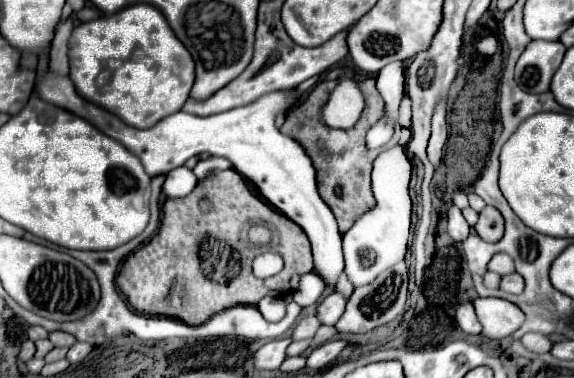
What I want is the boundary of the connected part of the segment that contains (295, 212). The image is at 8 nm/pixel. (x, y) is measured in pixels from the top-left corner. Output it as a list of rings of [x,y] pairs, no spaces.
[[[47,69],[43,81],[35,83],[35,91],[43,101],[53,103],[61,109],[75,113],[77,117],[87,119],[105,135],[123,143],[131,153],[135,153],[141,159],[145,171],[151,177],[165,175],[171,169],[181,167],[189,157],[199,153],[209,153],[229,159],[233,163],[233,169],[239,171],[245,179],[249,179],[277,211],[281,211],[285,217],[295,221],[307,233],[313,247],[315,271],[323,277],[327,285],[337,283],[343,271],[341,233],[337,229],[337,221],[331,209],[327,207],[327,203],[317,193],[317,179],[315,179],[317,171],[313,167],[313,161],[297,141],[285,137],[275,127],[275,115],[281,111],[289,111],[297,103],[295,89],[289,89],[285,93],[269,93],[245,107],[237,107],[209,117],[197,117],[179,111],[165,117],[151,129],[135,129],[125,125],[119,117],[115,117],[107,109],[79,97],[71,79],[59,77],[51,69]]]

